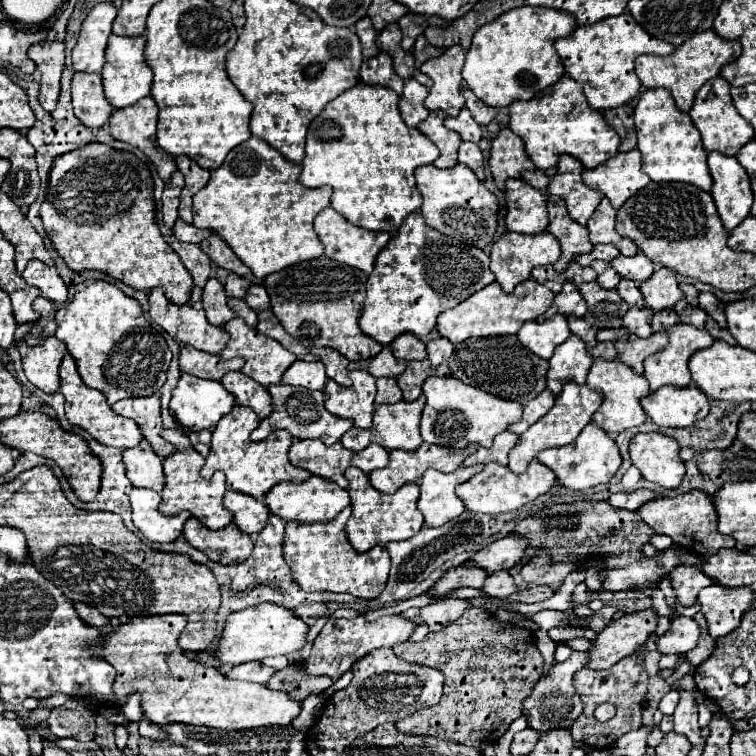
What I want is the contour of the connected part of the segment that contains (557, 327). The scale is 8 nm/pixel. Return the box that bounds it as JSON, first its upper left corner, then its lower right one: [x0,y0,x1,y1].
[518,314,570,360]

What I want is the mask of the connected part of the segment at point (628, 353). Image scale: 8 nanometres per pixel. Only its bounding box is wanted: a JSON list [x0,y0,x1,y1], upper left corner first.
[616,330,668,374]

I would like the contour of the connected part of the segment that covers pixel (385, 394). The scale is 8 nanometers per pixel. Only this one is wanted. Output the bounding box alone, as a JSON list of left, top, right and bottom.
[376,378,402,404]

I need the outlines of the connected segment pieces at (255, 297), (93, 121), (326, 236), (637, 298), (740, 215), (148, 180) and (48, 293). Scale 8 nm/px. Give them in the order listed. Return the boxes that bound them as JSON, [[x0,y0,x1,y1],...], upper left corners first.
[[244,284,270,312],[72,72,114,128],[314,208,390,274],[616,278,644,308],[708,152,752,230],[40,142,194,306],[22,260,68,304]]

